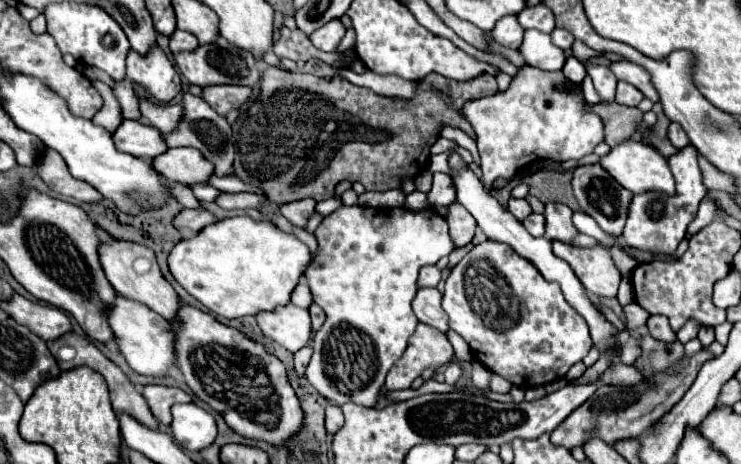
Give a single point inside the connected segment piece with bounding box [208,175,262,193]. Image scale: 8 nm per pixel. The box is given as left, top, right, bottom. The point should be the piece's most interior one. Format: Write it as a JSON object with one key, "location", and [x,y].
{"location":[232,184]}

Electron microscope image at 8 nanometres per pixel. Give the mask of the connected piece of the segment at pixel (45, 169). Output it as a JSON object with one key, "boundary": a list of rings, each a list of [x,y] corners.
{"boundary":[[[46,149],[38,161],[36,173],[42,177],[42,181],[56,193],[64,197],[72,197],[84,203],[96,203],[102,199],[102,195],[90,187],[90,183],[82,183],[80,179],[74,179],[66,167],[66,161],[58,151]]]}

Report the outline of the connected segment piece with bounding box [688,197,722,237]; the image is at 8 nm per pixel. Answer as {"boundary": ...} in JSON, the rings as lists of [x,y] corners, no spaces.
{"boundary":[[[708,197],[702,199],[700,203],[700,209],[698,209],[698,215],[688,225],[688,237],[692,237],[694,233],[698,233],[702,227],[706,227],[708,223],[712,223],[716,217],[722,217],[722,211],[716,207],[714,201],[710,201]]]}

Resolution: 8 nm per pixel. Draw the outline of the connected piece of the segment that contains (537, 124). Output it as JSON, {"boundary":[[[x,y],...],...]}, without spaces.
{"boundary":[[[520,67],[518,73],[512,77],[506,91],[498,91],[490,97],[470,99],[460,109],[460,115],[472,125],[476,135],[476,145],[480,153],[480,169],[482,169],[482,183],[484,187],[492,187],[494,179],[506,177],[510,179],[514,173],[524,171],[528,165],[534,167],[534,161],[542,159],[582,159],[584,155],[592,153],[598,143],[604,141],[604,123],[594,111],[586,111],[584,93],[574,85],[570,79],[562,75],[562,71],[542,71],[536,67]]]}

